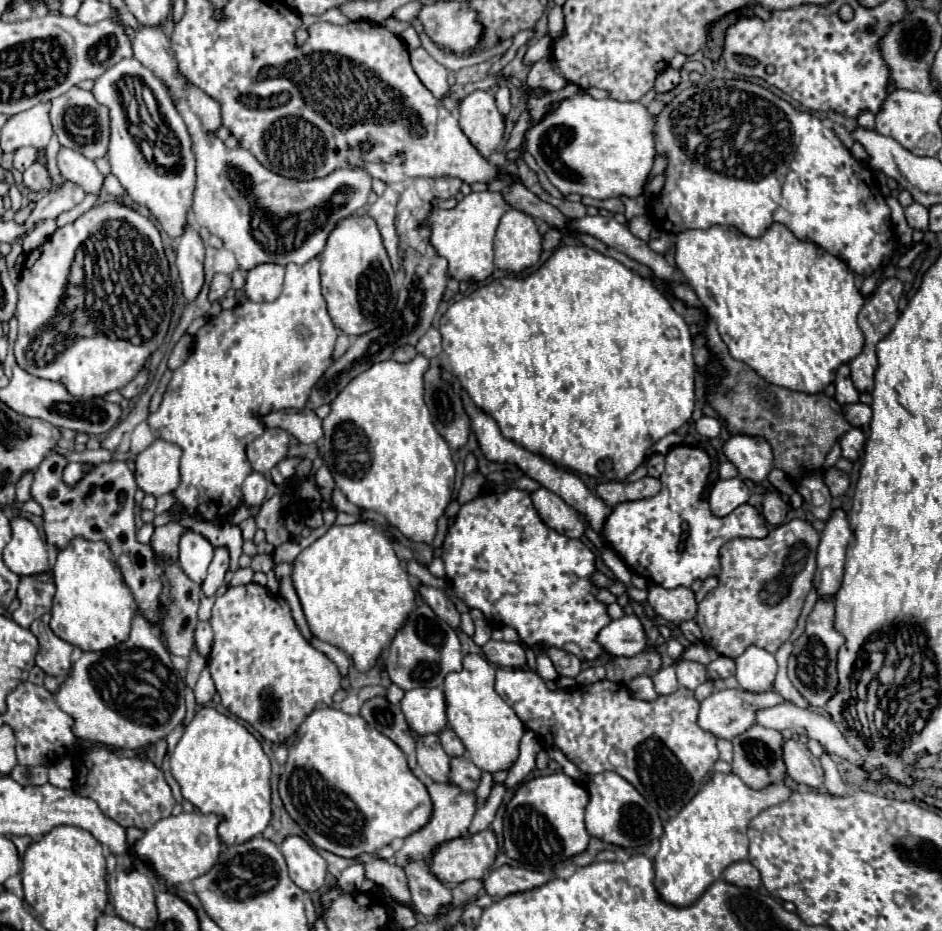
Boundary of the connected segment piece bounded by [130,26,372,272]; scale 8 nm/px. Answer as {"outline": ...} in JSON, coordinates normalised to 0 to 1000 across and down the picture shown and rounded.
{"outline":[[[170,28],[138,30],[138,45],[142,62],[180,92],[183,105],[187,105],[187,116],[206,150],[210,189],[204,219],[206,236],[223,251],[236,256],[238,266],[248,271],[257,292],[285,281],[299,286],[308,281],[325,284],[344,269],[359,236],[376,232],[389,219],[395,191],[384,180],[363,180],[346,191],[318,195],[287,185],[255,157],[242,161],[238,153],[225,144],[236,133],[234,114],[189,82],[180,41],[174,32]]]}

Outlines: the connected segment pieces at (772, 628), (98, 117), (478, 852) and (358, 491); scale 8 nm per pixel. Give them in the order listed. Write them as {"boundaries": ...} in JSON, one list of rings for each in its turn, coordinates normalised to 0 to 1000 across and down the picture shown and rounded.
{"boundaries":[[[[841,559],[837,563],[824,565],[809,580],[781,578],[771,582],[764,591],[766,612],[762,619],[762,629],[754,634],[749,642],[741,649],[739,670],[745,677],[747,690],[756,694],[764,705],[773,707],[783,707],[794,694],[805,694],[817,702],[824,702],[824,698],[839,685],[841,677],[845,675],[854,644],[862,634],[868,584],[870,574],[856,559]]],[[[79,92],[70,101],[57,105],[55,116],[53,116],[53,129],[55,129],[57,142],[68,159],[81,161],[96,172],[104,172],[104,170],[113,168],[113,159],[115,159],[115,150],[117,150],[117,125],[115,125],[115,116],[104,112],[100,107],[98,99],[91,99],[91,97],[85,97],[83,92]]],[[[514,892],[503,898],[490,898],[469,907],[461,915],[459,928],[454,932],[476,950],[493,947],[497,943],[512,945],[524,928],[527,917],[527,898],[522,892]]],[[[444,380],[433,391],[408,387],[376,406],[350,434],[350,445],[344,449],[344,496],[350,503],[357,522],[365,533],[386,548],[406,552],[433,580],[459,584],[463,561],[471,552],[482,528],[482,496],[473,473],[463,464],[456,443],[450,434],[448,402],[454,395],[454,385]]]]}

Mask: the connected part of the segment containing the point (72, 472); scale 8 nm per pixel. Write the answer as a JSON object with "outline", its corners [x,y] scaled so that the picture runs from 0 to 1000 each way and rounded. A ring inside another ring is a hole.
{"outline":[[[74,496],[74,498],[70,498],[70,503],[66,507],[66,516],[70,516],[70,520],[83,520],[83,516],[87,516],[87,511],[91,511],[91,507],[96,507],[96,503],[100,503],[100,498]]]}

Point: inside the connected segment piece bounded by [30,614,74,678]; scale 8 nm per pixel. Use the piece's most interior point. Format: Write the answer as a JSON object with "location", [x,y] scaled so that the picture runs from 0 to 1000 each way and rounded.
{"location":[56,707]}

